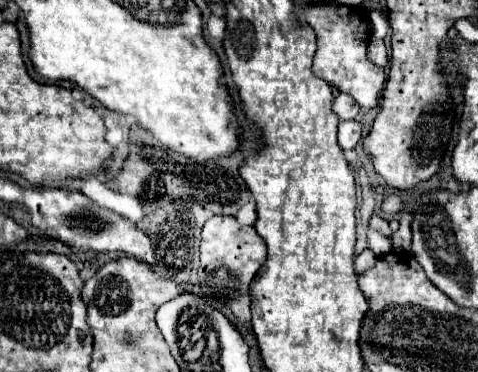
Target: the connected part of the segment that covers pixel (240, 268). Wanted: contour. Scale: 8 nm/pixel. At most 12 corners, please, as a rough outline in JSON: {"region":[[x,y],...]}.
{"region":[[215,215],[201,231],[199,283],[231,283],[251,327],[249,283],[267,257],[255,227]]}

